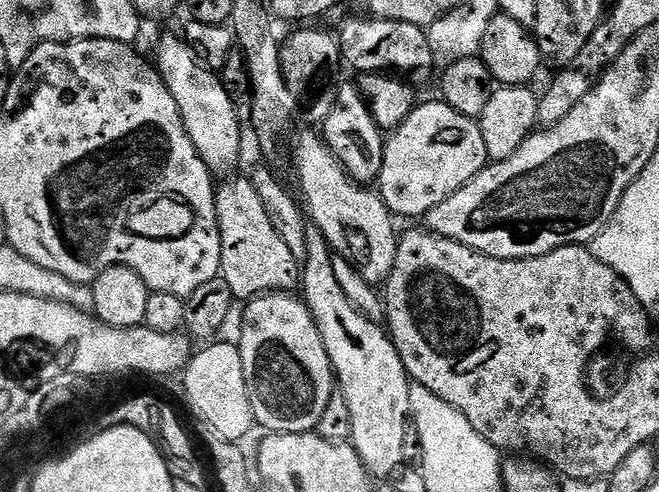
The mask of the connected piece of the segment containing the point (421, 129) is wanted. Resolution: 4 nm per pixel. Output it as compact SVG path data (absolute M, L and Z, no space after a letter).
M443 102L417 103L412 113L387 137L378 195L393 217L427 217L428 211L470 182L489 163L482 130L473 117L458 114Z

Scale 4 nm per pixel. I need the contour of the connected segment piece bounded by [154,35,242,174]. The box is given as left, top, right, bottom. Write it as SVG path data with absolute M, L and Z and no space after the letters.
M176 36L161 38L160 45L156 48L154 67L166 82L174 102L178 102L186 134L190 134L190 142L194 142L202 162L206 162L206 166L214 174L235 173L236 163L240 160L242 122L236 117L234 102L230 102L230 94L226 94L223 89L219 75L213 69L205 68L203 63L196 59L187 40Z

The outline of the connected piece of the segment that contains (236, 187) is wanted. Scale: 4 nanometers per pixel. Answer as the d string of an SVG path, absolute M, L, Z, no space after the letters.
M240 175L225 179L228 181L216 189L216 213L222 238L219 279L230 286L233 297L241 302L269 292L291 293L295 289L292 287L295 284L297 287L302 280L301 261L290 254L290 246L286 246L278 230L274 230L274 222L270 222L270 214L266 214L266 206L262 206L262 198L258 198L251 179Z

